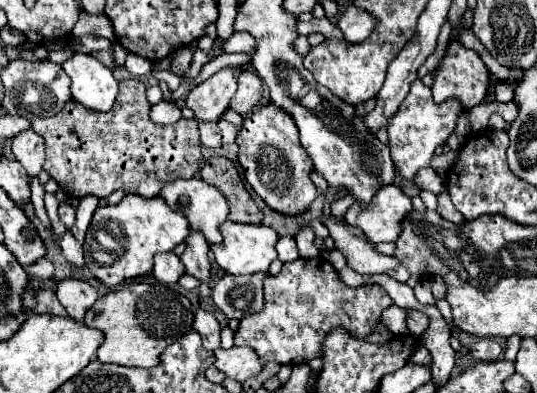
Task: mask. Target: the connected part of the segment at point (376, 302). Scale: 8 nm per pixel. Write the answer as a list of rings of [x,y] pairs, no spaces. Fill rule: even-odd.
[[[299,258],[283,264],[277,276],[263,280],[263,292],[263,310],[259,314],[247,314],[235,332],[235,344],[253,348],[261,364],[279,362],[293,366],[317,358],[323,334],[327,334],[331,326],[347,326],[355,330],[359,338],[367,338],[381,322],[381,312],[393,304],[389,294],[377,284],[361,288],[345,286],[325,258]]]

